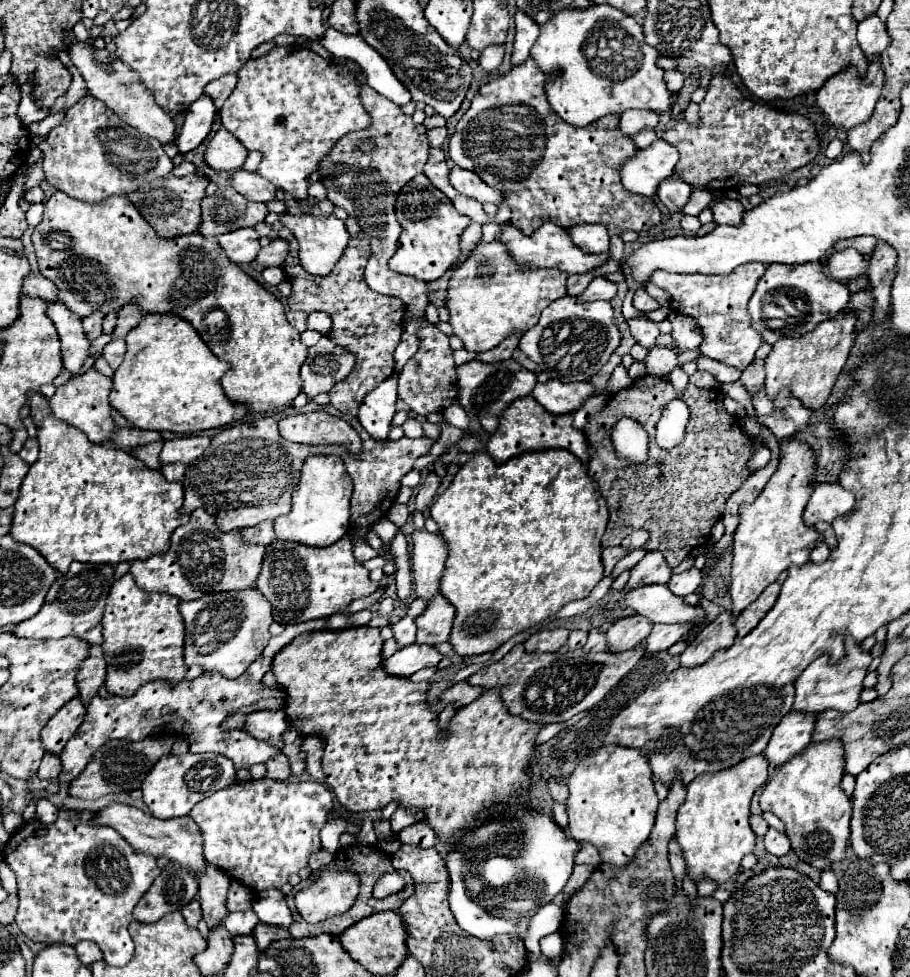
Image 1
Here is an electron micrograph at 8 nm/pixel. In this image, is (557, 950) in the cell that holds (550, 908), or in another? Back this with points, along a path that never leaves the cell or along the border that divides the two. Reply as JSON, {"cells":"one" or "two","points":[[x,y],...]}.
{"cells":"two","points":[[541,954],[541,949],[539,946],[540,940],[549,934],[559,931]]}

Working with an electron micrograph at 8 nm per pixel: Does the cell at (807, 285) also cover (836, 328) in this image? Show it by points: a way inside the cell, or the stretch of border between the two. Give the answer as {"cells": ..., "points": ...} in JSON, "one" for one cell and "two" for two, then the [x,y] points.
{"cells":"two","points":[[773,346],[776,341],[783,338],[803,337],[815,331],[816,327],[819,327],[823,322],[836,318],[840,313],[845,312]]}

